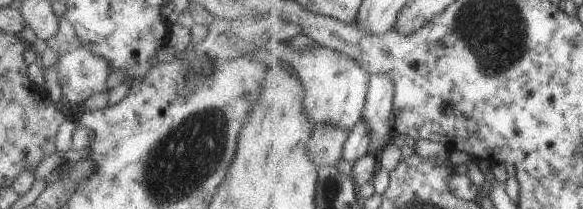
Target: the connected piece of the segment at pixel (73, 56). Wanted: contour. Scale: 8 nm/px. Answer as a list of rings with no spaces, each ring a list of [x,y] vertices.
[[[80,46],[60,53],[53,65],[61,96],[73,105],[91,94],[107,91],[106,76],[111,72],[110,66],[91,50]]]

